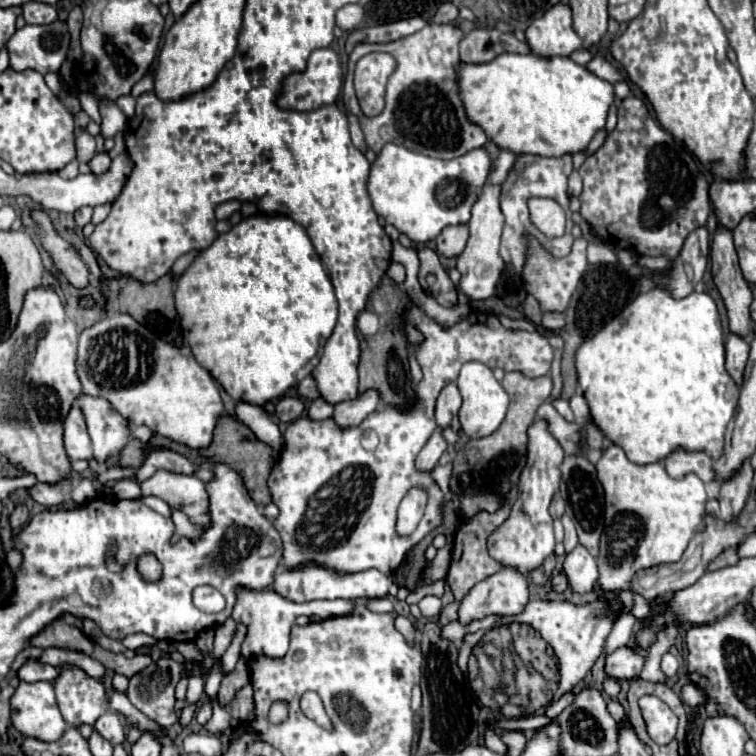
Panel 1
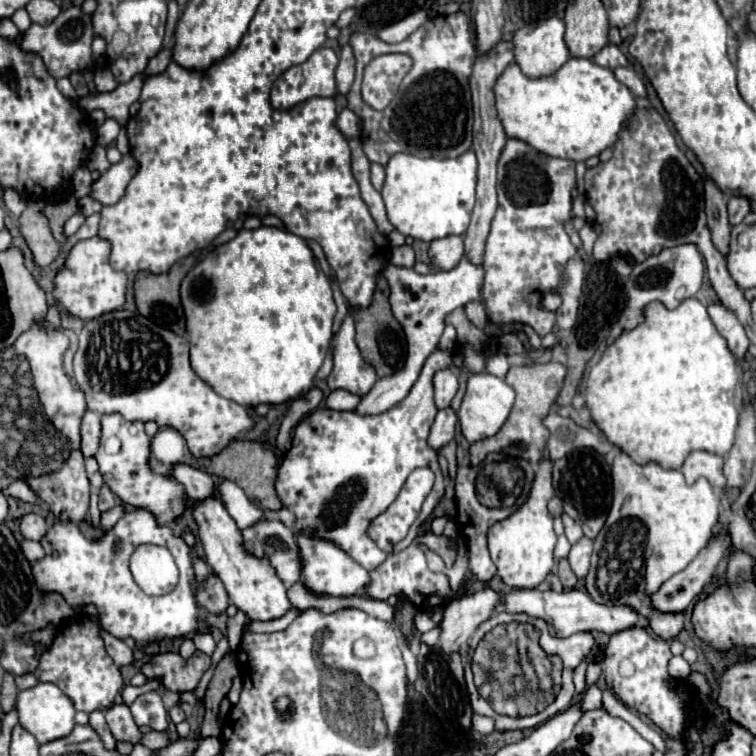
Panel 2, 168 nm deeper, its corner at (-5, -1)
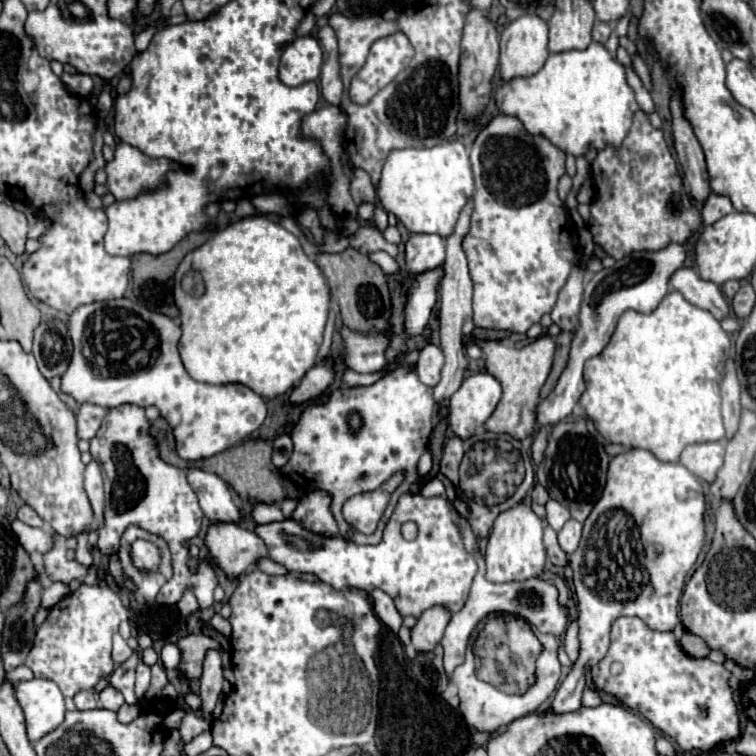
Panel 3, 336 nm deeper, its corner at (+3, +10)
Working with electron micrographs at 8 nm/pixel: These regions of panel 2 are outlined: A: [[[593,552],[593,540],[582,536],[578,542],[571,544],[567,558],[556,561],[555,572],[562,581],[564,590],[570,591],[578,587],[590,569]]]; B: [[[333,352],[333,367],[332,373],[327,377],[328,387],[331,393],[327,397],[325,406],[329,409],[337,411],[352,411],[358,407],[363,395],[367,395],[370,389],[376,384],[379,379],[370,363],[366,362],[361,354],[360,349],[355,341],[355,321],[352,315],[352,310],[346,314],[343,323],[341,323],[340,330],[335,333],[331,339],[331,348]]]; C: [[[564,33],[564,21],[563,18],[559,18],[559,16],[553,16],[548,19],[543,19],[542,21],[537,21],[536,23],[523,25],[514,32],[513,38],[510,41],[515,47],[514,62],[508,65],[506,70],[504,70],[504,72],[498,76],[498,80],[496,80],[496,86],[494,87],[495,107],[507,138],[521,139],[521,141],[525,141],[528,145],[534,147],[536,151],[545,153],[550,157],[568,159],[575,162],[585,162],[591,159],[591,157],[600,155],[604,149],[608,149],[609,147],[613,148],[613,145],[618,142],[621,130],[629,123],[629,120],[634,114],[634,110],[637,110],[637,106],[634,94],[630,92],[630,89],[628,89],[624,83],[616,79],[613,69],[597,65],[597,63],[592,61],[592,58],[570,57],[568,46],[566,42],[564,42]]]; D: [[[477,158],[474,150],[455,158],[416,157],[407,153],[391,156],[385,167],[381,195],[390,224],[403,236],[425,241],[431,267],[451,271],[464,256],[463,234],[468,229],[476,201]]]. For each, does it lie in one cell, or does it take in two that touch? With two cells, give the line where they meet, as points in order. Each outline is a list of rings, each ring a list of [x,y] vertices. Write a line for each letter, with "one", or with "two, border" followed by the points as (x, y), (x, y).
A: two, border (567, 557), (571, 570), (580, 581)
B: two, border (332, 390), (343, 388), (361, 396)
C: two, border (570, 58), (551, 74), (537, 78), (527, 76), (514, 62)
D: two, border (462, 236), (460, 234), (448, 234), (441, 238), (435, 238), (427, 244)

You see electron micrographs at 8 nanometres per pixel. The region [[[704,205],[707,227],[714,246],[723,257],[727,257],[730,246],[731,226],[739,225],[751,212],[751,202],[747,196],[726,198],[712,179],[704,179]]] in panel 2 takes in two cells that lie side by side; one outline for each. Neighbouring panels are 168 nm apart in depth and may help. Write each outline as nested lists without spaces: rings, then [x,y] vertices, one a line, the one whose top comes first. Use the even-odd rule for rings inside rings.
[[[704,179],[704,205],[707,227],[714,246],[727,257],[730,246],[731,225],[728,218],[726,196],[712,179]]]
[[[732,196],[726,198],[728,218],[731,226],[739,225],[751,212],[751,202],[747,196]]]

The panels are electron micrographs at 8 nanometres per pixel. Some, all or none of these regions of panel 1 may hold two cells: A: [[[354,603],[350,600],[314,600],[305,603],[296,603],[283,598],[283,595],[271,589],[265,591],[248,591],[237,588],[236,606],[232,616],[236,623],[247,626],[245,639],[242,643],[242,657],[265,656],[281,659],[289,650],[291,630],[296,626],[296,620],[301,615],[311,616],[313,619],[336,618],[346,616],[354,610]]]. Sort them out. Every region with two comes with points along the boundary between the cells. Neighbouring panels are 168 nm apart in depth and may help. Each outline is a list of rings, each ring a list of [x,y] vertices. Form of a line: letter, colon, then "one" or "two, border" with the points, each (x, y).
A: one

